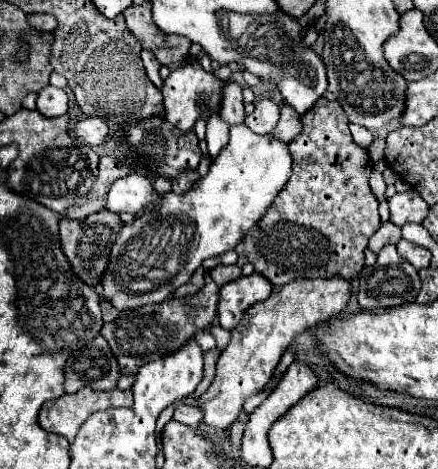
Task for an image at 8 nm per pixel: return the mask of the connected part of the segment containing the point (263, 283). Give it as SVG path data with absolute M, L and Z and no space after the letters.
M251 274L249 278L241 276L239 280L233 280L233 282L225 284L225 286L221 286L221 290L219 290L219 316L221 316L221 324L225 324L225 326L231 324L231 330L233 330L239 324L243 312L251 304L263 302L271 294L271 290L273 290L273 286L263 276L259 276L259 274Z

